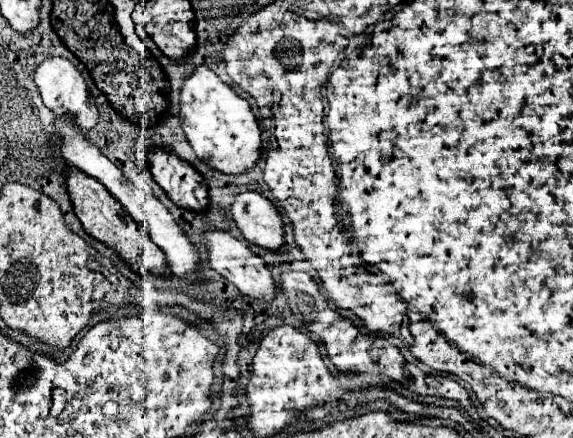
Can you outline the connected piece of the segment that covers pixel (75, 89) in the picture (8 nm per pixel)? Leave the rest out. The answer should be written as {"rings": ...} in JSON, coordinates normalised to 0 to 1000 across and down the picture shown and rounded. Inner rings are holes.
{"rings":[[[82,130],[65,158],[61,158],[61,194],[75,221],[75,235],[96,258],[127,258],[134,285],[145,299],[155,299],[166,281],[169,281],[169,244],[162,221],[152,208],[152,194],[138,167],[138,158],[120,144],[120,135],[113,130]]]}

